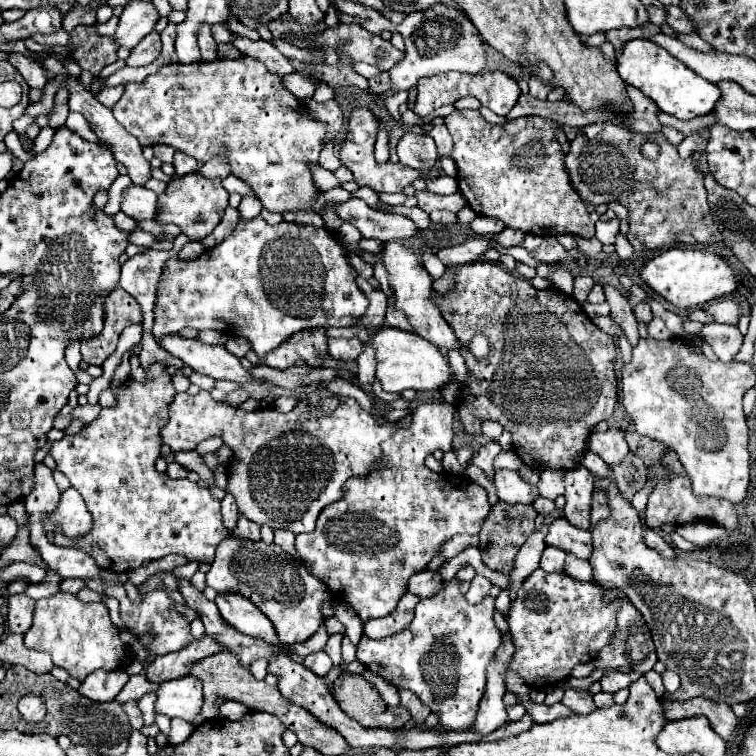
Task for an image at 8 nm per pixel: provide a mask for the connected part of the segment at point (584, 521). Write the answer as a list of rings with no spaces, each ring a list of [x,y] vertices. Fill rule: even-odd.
[[[579,466],[565,475],[565,519],[575,527],[589,527],[589,495],[593,493],[593,475],[585,475],[585,467]]]

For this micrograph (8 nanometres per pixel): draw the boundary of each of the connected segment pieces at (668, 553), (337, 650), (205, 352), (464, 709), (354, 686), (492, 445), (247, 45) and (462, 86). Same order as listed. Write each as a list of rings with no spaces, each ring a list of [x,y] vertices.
[[[645,527],[643,539],[645,539],[645,543],[647,543],[651,549],[655,549],[661,557],[665,557],[665,559],[673,559],[673,557],[675,557],[675,549],[659,535],[659,531]]]
[[[335,633],[331,635],[324,649],[324,651],[326,651],[326,653],[334,661],[334,666],[337,666],[342,660],[341,643],[342,643],[343,637],[344,637],[344,634],[341,634],[341,633]]]
[[[169,335],[165,339],[161,339],[159,343],[165,351],[169,351],[173,357],[179,357],[185,365],[189,365],[193,371],[199,371],[203,375],[209,375],[213,379],[225,379],[225,381],[233,381],[237,383],[241,389],[245,389],[249,393],[249,397],[263,401],[263,399],[277,399],[277,395],[273,395],[269,389],[279,387],[267,379],[257,379],[253,377],[247,369],[241,367],[239,359],[235,355],[231,355],[223,345],[205,345],[205,343],[197,343],[197,339],[183,339],[179,335]]]
[[[457,577],[451,581],[443,581],[443,587],[433,597],[419,599],[415,607],[415,619],[407,629],[397,631],[385,639],[369,639],[367,635],[363,635],[357,645],[357,659],[369,671],[393,683],[397,689],[413,691],[423,701],[423,705],[427,705],[439,717],[443,731],[455,731],[455,733],[469,731],[473,727],[479,701],[485,693],[487,667],[489,663],[495,661],[497,649],[501,645],[501,633],[493,621],[495,599],[485,597],[481,603],[471,605],[461,591],[463,585],[467,583]]]
[[[345,675],[341,687],[333,691],[333,697],[347,717],[367,729],[397,729],[411,719],[407,709],[389,707],[361,675]]]
[[[489,441],[487,445],[481,447],[481,451],[473,457],[471,463],[479,465],[487,475],[491,475],[491,473],[493,473],[493,461],[495,461],[495,457],[497,457],[501,451],[503,451],[503,449],[501,449],[501,445],[499,445],[497,441]]]
[[[235,36],[231,42],[233,47],[237,47],[243,55],[253,55],[253,59],[261,59],[265,63],[265,67],[269,67],[269,71],[277,71],[281,75],[287,75],[287,73],[293,73],[295,69],[287,63],[287,59],[273,47],[269,45],[267,41],[259,39],[259,41],[251,41],[251,39],[245,39],[245,37]]]
[[[487,71],[487,73],[481,73],[481,75],[479,73],[477,75],[441,73],[441,75],[419,79],[419,83],[417,83],[417,101],[415,101],[413,111],[419,117],[427,117],[435,109],[439,109],[443,105],[449,105],[449,103],[455,103],[457,99],[467,97],[467,95],[475,95],[475,98],[479,99],[481,106],[491,109],[493,113],[507,115],[513,109],[513,105],[517,103],[517,97],[521,95],[521,89],[519,89],[519,85],[509,75],[505,75],[501,71],[493,71],[493,73]]]

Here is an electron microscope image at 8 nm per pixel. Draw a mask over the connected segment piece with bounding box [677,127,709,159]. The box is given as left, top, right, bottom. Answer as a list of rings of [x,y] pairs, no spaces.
[[[709,127],[701,129],[697,135],[685,137],[685,139],[681,141],[681,145],[677,147],[677,149],[679,149],[679,157],[681,157],[681,159],[687,159],[693,151],[705,151],[707,139],[709,139]]]

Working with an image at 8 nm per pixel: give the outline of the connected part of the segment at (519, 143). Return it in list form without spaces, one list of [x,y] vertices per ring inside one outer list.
[[[453,111],[451,115],[445,117],[445,125],[453,137],[451,155],[457,165],[459,191],[465,195],[469,207],[477,215],[503,221],[505,227],[521,229],[525,233],[533,233],[539,237],[561,235],[561,233],[571,233],[585,239],[595,237],[595,225],[589,219],[587,205],[569,183],[569,175],[563,165],[561,143],[557,141],[557,129],[561,125],[557,121],[533,115],[527,119],[509,121],[505,125],[491,125],[477,111]]]

